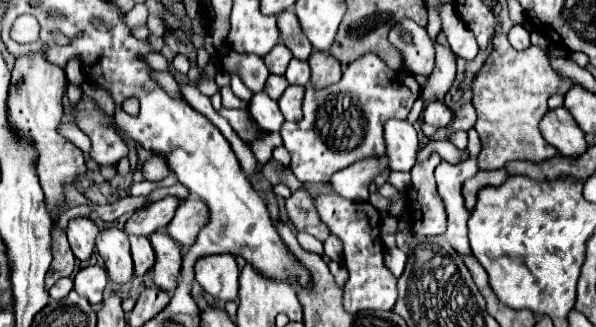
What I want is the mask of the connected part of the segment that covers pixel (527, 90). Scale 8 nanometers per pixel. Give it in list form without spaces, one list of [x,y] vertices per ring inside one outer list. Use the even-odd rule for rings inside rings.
[[[495,34],[493,38],[493,48],[487,58],[489,62],[483,64],[483,68],[477,72],[473,80],[473,104],[477,108],[477,124],[475,130],[481,140],[481,152],[477,156],[477,166],[479,170],[497,170],[503,168],[511,160],[531,160],[531,162],[543,162],[555,156],[555,148],[541,136],[539,132],[539,122],[547,114],[547,100],[553,94],[565,94],[575,82],[569,78],[559,76],[551,64],[549,56],[543,48],[539,46],[529,46],[523,52],[517,52],[511,48],[509,40],[505,34]]]

